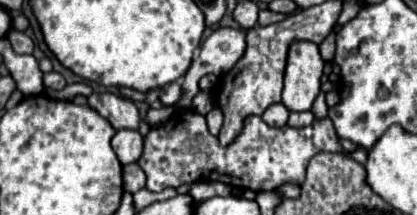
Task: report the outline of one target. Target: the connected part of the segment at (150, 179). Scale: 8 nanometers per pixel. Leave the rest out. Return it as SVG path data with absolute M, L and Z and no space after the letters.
M178 110L164 124L150 128L150 132L144 138L144 152L138 160L138 166L146 174L146 188L150 192L162 192L164 188L180 188L182 184L192 184L192 182L202 182L202 180L218 180L230 186L264 192L284 182L302 184L306 176L306 166L310 158L318 152L342 152L344 154L344 148L338 144L334 124L328 116L316 118L310 126L304 126L304 128L292 128L288 124L284 128L272 128L262 120L262 116L252 114L252 116L246 116L240 134L228 146L222 146L218 138L210 134L206 118L202 114L194 110Z

